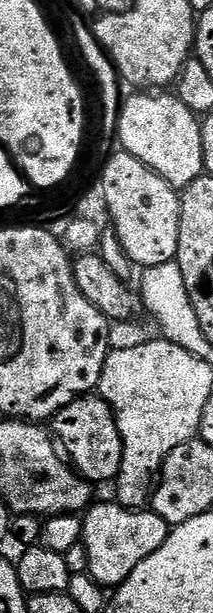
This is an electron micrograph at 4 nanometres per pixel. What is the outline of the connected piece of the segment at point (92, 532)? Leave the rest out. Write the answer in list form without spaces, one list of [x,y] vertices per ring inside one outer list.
[[[116,501],[97,503],[91,504],[82,517],[82,542],[89,559],[87,572],[93,582],[106,589],[114,589],[167,540],[171,528],[153,510],[132,510]]]

